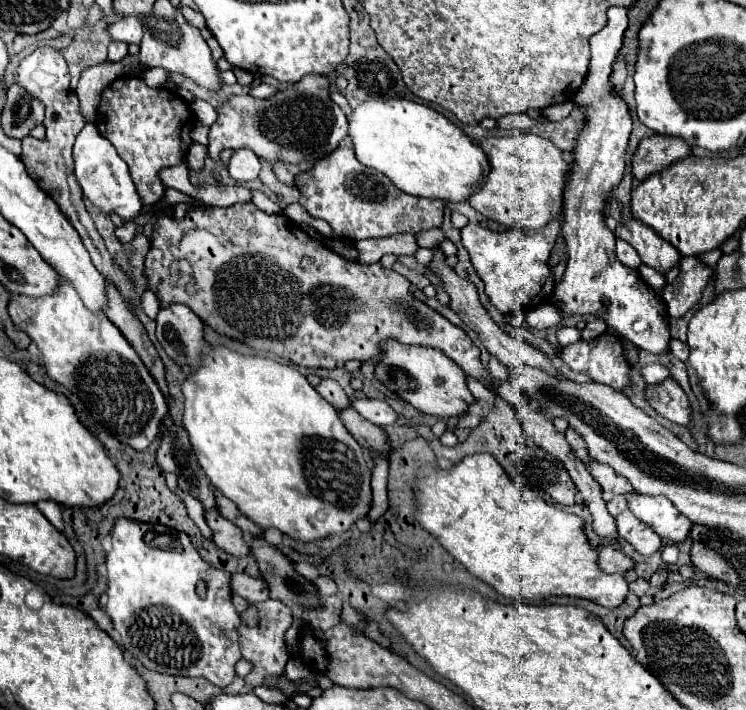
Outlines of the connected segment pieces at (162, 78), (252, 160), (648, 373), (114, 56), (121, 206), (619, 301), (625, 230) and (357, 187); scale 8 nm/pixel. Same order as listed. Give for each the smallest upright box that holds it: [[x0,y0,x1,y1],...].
[[140,68,168,88],[228,148,260,184],[642,364,672,384],[108,42,128,62],[74,124,142,220],[554,6,670,354],[616,220,682,274],[296,148,444,242]]

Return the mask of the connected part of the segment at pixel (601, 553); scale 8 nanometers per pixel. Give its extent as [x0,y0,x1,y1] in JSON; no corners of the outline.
[598,546,632,574]

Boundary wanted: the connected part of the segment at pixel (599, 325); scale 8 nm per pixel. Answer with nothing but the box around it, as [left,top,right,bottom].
[582,318,606,340]

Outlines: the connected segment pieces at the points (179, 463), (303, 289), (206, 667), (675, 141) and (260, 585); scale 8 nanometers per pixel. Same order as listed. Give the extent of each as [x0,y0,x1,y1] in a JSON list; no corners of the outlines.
[[156,432,216,510],[146,202,490,384],[106,518,240,686],[632,134,692,180],[230,572,270,604]]

